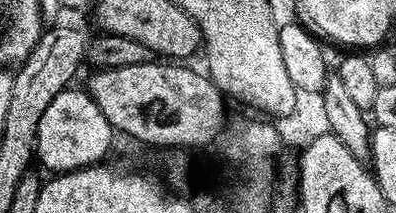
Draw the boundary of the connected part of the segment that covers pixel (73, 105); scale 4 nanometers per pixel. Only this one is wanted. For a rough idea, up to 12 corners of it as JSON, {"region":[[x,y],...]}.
{"region":[[84,89],[39,122],[35,158],[57,174],[95,166],[115,131]]}

